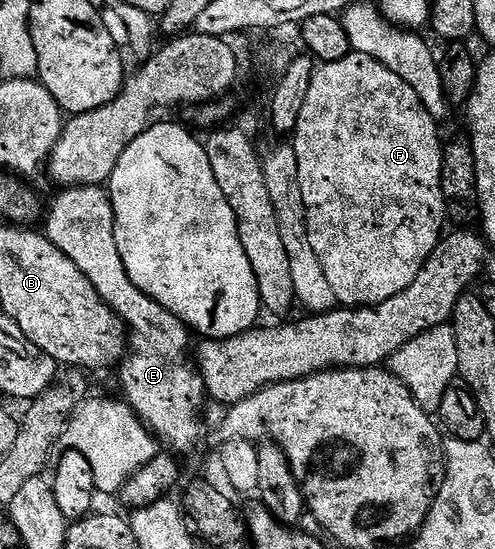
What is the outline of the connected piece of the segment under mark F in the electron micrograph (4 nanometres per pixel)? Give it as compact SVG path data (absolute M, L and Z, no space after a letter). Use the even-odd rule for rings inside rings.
M352 51L349 56L342 58L342 62L330 62L317 67L310 82L310 90L306 90L306 102L302 102L302 115L298 118L291 146L298 158L298 182L302 186L302 202L306 202L310 246L314 246L314 254L318 254L318 262L322 262L322 270L326 270L326 278L341 305L381 304L386 302L386 298L394 298L394 294L402 294L402 290L406 290L406 286L410 286L410 282L418 278L418 270L422 270L432 251L440 245L445 231L444 224L446 225L440 185L444 144L440 140L440 128L436 124L439 124L437 117L432 116L426 106L422 106L422 98L418 98L418 94L414 94L414 90L410 90L410 86L406 86L406 82L402 82L402 78L398 78L394 70L366 54Z

